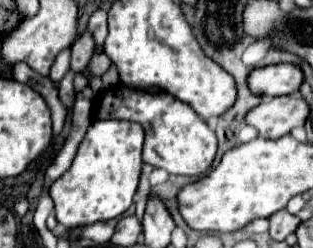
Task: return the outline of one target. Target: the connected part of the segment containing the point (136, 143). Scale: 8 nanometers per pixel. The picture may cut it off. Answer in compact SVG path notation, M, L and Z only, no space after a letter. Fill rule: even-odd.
M95 120L79 144L71 168L51 186L57 222L65 228L75 228L119 218L133 204L143 166L143 138L143 126L137 122Z

